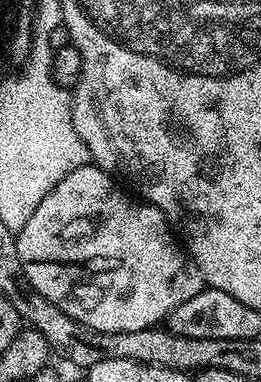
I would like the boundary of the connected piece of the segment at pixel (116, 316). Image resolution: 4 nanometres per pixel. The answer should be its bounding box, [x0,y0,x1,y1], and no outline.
[16,164,204,334]

